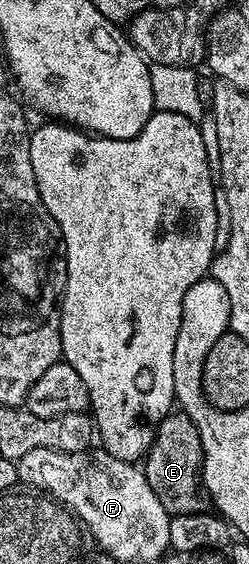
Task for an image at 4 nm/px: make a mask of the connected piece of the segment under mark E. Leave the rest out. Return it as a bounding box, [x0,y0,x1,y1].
[141,411,209,517]

